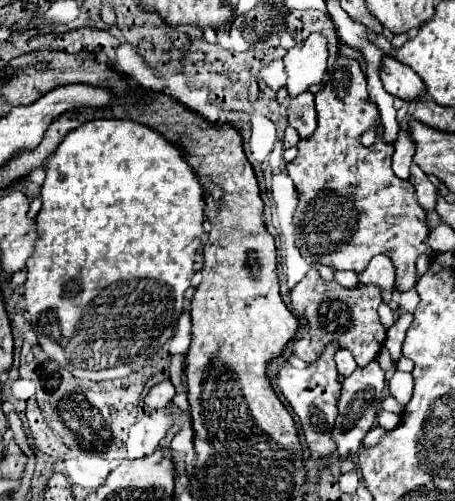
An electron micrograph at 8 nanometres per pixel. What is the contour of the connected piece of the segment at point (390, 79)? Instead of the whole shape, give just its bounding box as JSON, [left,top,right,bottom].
[381,56,427,102]

